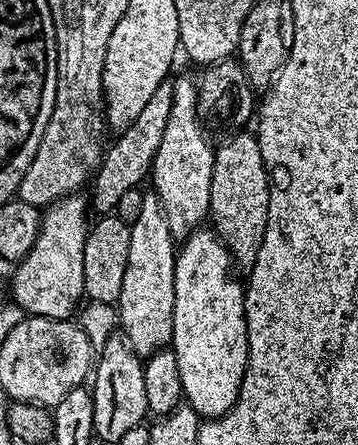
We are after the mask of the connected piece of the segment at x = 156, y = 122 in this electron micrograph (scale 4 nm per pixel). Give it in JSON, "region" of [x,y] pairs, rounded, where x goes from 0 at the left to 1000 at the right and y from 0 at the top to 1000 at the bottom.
{"region":[[[466,178],[422,211],[422,229],[399,238],[399,247],[335,299],[327,317],[307,321],[296,330],[293,348],[265,393],[254,404],[254,425],[260,422],[260,449],[254,440],[254,467],[271,481],[324,479],[332,463],[332,443],[369,422],[385,420],[394,402],[419,393],[427,357],[444,337],[444,324],[455,319],[455,301],[466,285],[466,263],[478,258],[478,220],[483,218],[483,180]]]}

